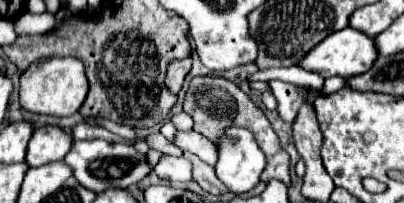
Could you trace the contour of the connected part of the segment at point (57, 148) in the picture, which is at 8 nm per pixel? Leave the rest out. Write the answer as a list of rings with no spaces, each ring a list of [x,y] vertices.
[[[50,124],[40,126],[34,130],[30,138],[26,162],[28,166],[44,166],[48,162],[62,160],[70,150],[70,144],[72,144],[72,136],[64,134],[62,128]]]

